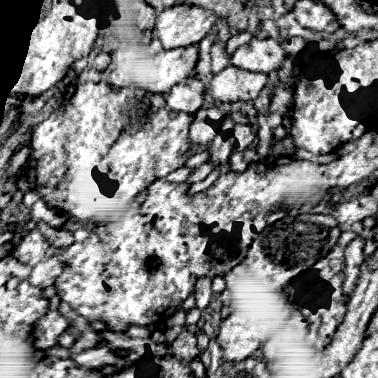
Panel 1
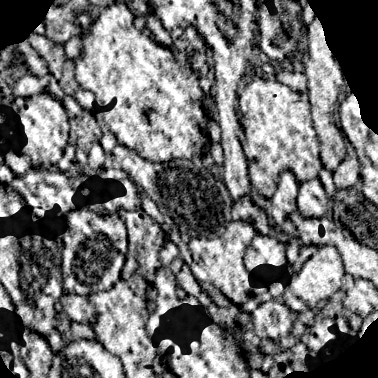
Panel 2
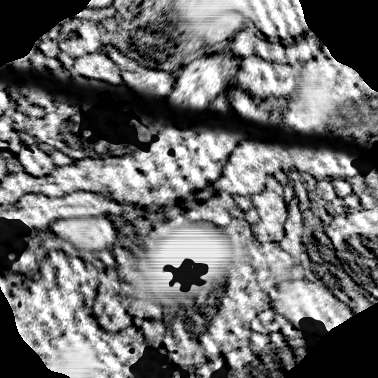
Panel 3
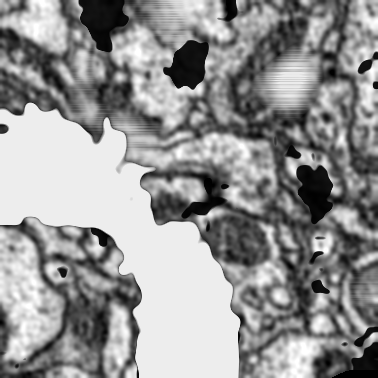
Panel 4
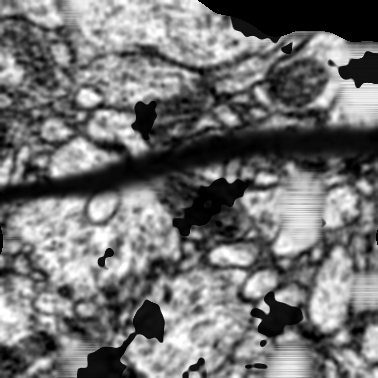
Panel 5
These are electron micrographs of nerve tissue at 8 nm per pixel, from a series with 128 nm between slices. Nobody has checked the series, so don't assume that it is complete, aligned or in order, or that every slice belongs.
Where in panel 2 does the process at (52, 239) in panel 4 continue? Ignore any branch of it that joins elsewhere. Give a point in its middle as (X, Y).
(312, 201)

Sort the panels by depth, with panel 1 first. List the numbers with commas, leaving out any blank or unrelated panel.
1, 5, 2, 4, 3

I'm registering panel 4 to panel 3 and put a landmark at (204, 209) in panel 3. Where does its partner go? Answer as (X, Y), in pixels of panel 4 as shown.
(221, 128)

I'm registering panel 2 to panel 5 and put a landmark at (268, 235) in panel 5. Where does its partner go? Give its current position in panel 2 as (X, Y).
(244, 247)

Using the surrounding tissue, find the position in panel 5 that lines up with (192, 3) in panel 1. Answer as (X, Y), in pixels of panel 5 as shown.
(357, 318)

